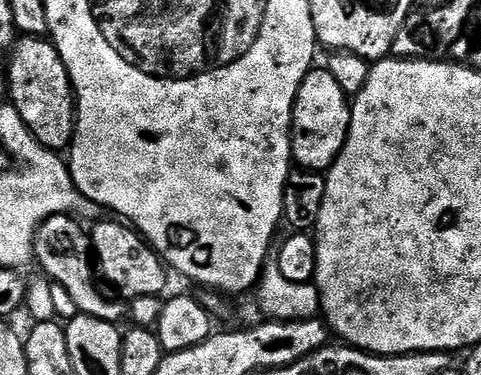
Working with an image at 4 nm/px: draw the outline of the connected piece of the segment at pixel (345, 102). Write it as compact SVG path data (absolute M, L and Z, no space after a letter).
M313 67L298 87L296 102L292 108L292 160L301 169L327 171L348 138L352 122L352 106L349 94L338 87L334 75L326 67Z

